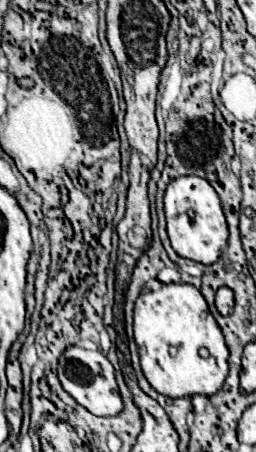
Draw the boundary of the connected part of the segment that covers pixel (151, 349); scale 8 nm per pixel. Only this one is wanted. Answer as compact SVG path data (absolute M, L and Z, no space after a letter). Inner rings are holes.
M178 282L164 284L156 292L144 292L134 304L134 340L140 352L140 366L150 386L168 396L184 398L194 394L216 394L228 376L228 346L222 330L208 310L208 304L198 288ZM200 348L210 352L210 358L198 354Z

